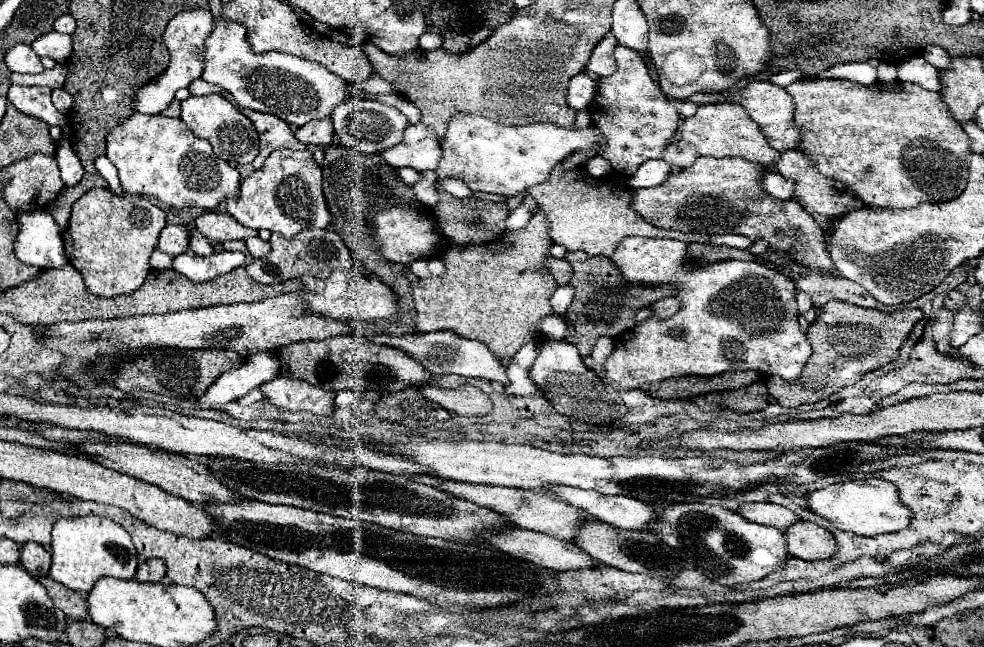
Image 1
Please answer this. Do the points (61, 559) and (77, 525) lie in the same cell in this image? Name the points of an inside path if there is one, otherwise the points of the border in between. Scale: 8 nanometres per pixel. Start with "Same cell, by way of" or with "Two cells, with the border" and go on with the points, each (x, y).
Same cell, by way of (73, 544)

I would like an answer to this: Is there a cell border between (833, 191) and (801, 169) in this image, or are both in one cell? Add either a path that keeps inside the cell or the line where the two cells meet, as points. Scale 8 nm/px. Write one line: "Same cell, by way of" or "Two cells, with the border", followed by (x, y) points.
Same cell, by way of (815, 178)

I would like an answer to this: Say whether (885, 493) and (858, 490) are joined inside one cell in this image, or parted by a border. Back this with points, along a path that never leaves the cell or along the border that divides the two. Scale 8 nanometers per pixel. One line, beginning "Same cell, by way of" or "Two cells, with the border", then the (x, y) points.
Same cell, by way of (872, 495)

